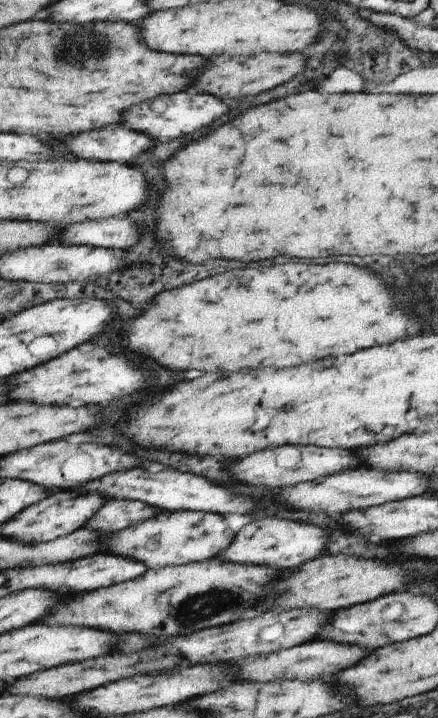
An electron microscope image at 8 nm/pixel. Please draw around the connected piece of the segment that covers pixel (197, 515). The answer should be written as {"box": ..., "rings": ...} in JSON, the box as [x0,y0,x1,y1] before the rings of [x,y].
{"box":[104,511,233,568],"rings":[[[157,511],[153,518],[104,535],[111,554],[115,552],[119,556],[135,558],[143,562],[147,568],[189,564],[213,558],[221,550],[225,550],[225,546],[229,546],[233,538],[233,532],[225,526],[225,518],[199,511]]]}

